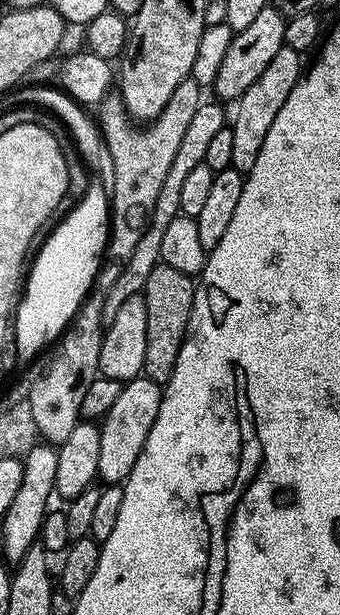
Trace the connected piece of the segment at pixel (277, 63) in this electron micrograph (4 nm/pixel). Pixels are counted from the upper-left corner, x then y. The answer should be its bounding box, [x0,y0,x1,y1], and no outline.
[230,46,301,173]

